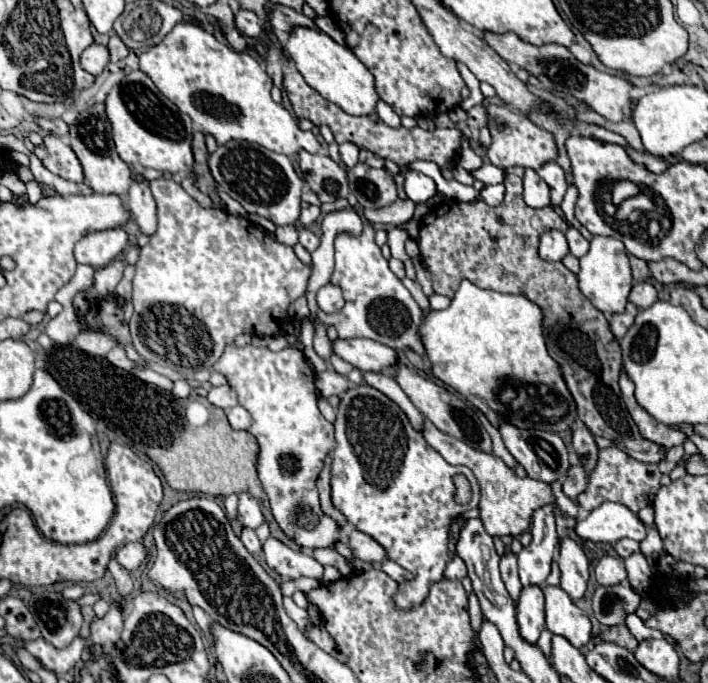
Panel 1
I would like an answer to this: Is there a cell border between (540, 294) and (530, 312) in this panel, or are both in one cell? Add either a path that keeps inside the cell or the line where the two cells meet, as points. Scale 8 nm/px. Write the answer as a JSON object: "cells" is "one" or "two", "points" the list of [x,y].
{"cells":"two","points":[[497,291],[498,293],[524,295],[526,299],[540,307],[543,315],[543,336],[545,337],[547,348]]}

